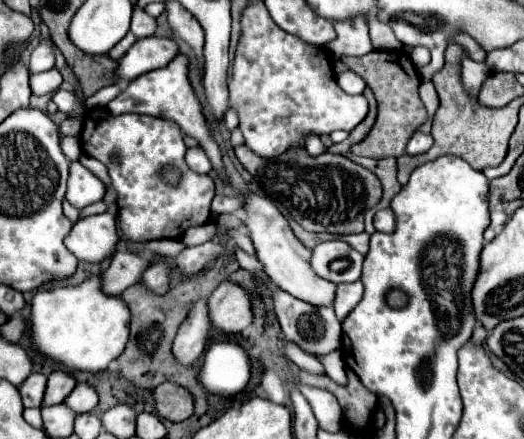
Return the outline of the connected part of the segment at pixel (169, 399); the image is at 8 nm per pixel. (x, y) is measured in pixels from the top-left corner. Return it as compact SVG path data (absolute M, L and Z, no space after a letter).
M163 383L153 389L155 411L159 417L179 423L193 415L193 399L191 393L175 383Z

